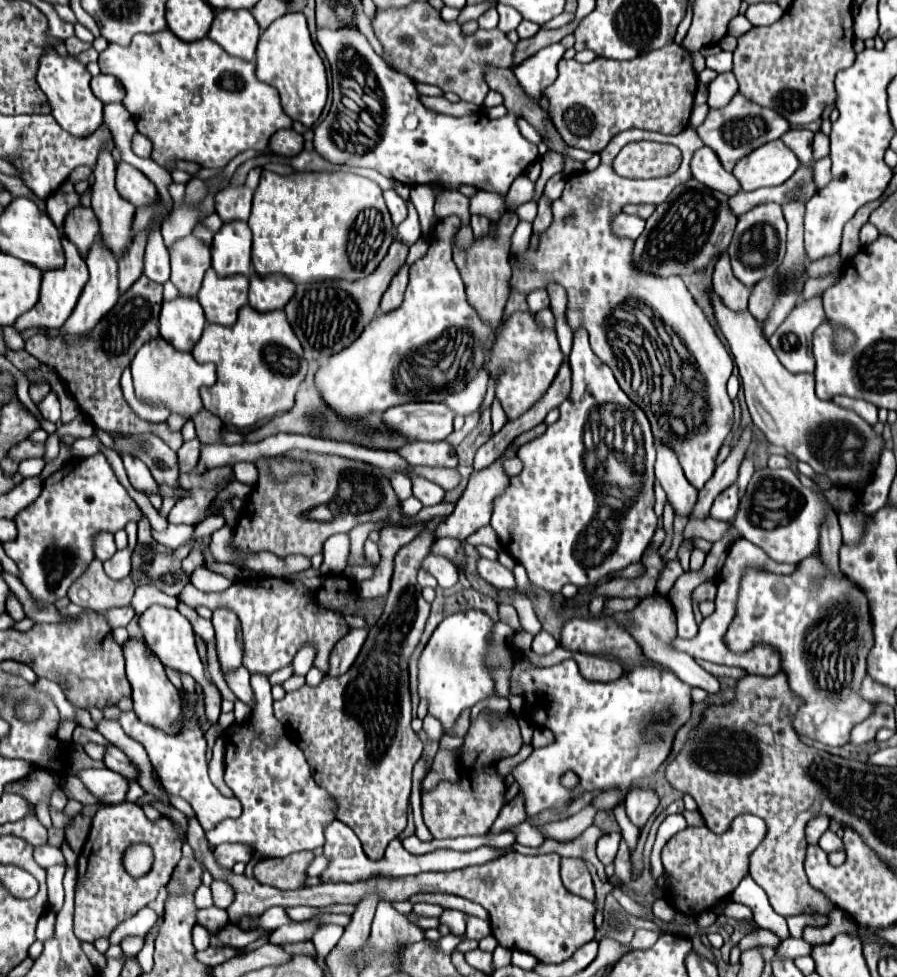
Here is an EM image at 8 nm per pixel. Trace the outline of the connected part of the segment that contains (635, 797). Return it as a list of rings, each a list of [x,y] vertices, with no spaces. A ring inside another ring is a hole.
[[[630,789],[628,797],[624,799],[624,805],[626,805],[628,819],[638,829],[642,829],[646,825],[648,817],[658,807],[658,795],[654,791],[646,791],[646,789]]]

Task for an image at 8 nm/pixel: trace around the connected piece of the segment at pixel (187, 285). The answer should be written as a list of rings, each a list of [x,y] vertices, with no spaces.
[[[194,235],[182,237],[170,247],[172,275],[170,281],[176,285],[182,297],[196,297],[210,267],[210,249]]]

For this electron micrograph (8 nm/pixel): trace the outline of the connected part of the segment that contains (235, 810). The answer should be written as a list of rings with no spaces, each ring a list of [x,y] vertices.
[[[180,689],[180,697],[182,697],[182,725],[180,725],[180,731],[176,731],[172,735],[168,735],[166,731],[160,731],[158,727],[142,723],[134,711],[122,711],[118,721],[126,735],[130,735],[132,739],[136,739],[138,743],[144,745],[164,789],[170,795],[182,797],[184,801],[188,801],[192,805],[202,829],[214,829],[224,819],[236,817],[242,811],[242,807],[236,797],[224,797],[212,785],[212,781],[208,777],[208,759],[206,759],[208,745],[206,745],[206,737],[204,737],[202,725],[196,715],[196,703],[188,703],[186,691],[182,691],[182,689]]]

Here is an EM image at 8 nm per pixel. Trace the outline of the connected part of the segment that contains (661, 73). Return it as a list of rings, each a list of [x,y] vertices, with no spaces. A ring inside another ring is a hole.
[[[670,43],[660,51],[652,51],[652,55],[640,55],[640,59],[632,61],[596,57],[582,65],[574,59],[562,59],[558,63],[558,79],[544,95],[550,99],[552,123],[560,137],[572,147],[600,153],[614,135],[630,127],[666,135],[684,131],[684,127],[688,127],[697,87],[692,53],[682,45]]]

